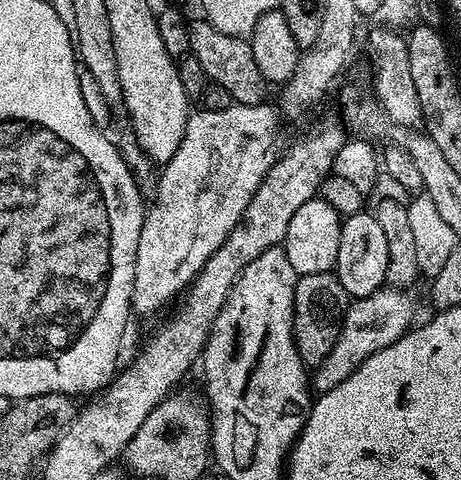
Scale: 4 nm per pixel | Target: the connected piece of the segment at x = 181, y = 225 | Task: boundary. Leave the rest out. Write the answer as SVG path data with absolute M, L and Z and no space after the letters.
M234 103L222 111L200 107L197 113L196 110L189 112L186 135L182 135L182 143L178 143L174 159L163 162L156 198L147 206L142 231L138 235L132 292L132 307L137 314L152 313L175 293L181 294L198 276L206 259L222 247L230 231L234 231L234 227L244 219L246 207L250 207L250 199L254 199L254 191L258 191L262 179L278 158L276 136L280 133L281 114L276 114L270 105Z

